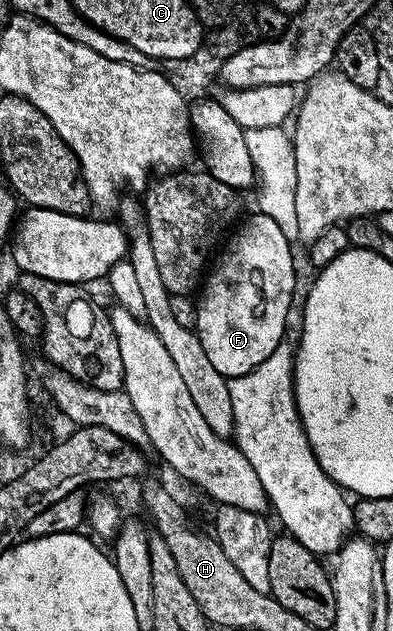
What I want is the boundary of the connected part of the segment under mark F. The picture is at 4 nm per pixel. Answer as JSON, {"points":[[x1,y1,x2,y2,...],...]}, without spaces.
{"points":[[253,213,243,223,240,224,241,232,230,241,221,264,213,272,208,272,203,283,205,292,197,303,195,330,203,345,203,353,207,353,211,365,215,365,215,369,219,369,219,373,228,380,251,373,255,365,263,365,263,361,275,353,277,346,286,338,285,326,289,323,289,310,293,307,293,294,297,291,297,267,293,264,294,244,283,237,283,229,279,229,271,217,260,213]]}

